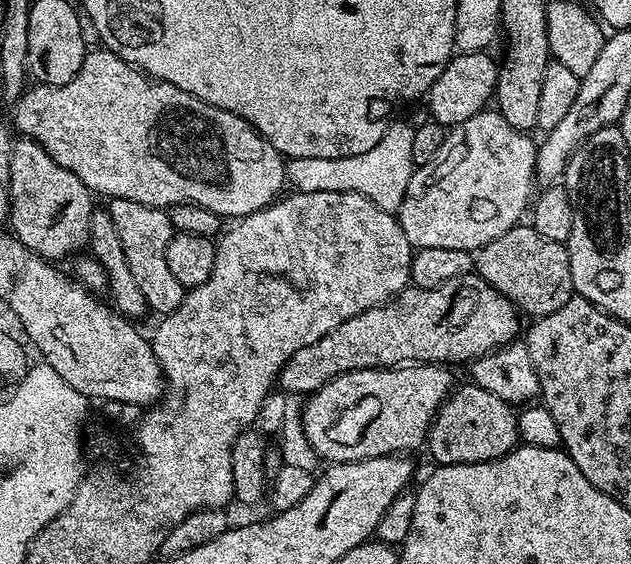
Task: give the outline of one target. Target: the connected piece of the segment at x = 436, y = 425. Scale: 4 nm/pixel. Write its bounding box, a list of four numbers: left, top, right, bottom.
[428,384,520,465]

